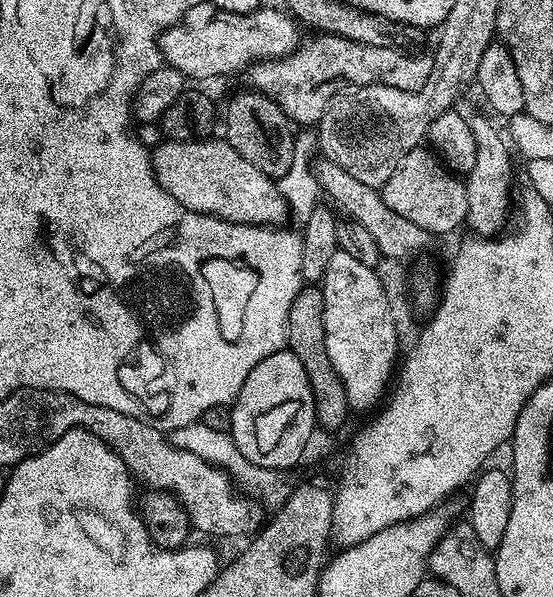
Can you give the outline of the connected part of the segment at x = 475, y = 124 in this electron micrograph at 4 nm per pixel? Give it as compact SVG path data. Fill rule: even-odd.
M471 116L469 123L471 125L471 133L473 134L473 142L477 142L477 160L473 162L473 170L466 173L465 185L468 198L468 210L466 217L466 227L471 227L476 237L491 238L496 234L502 233L505 226L502 224L509 220L509 208L507 212L507 194L509 192L509 166L511 164L512 153L509 151L508 141L505 139L504 133L499 132L486 120L483 116Z

